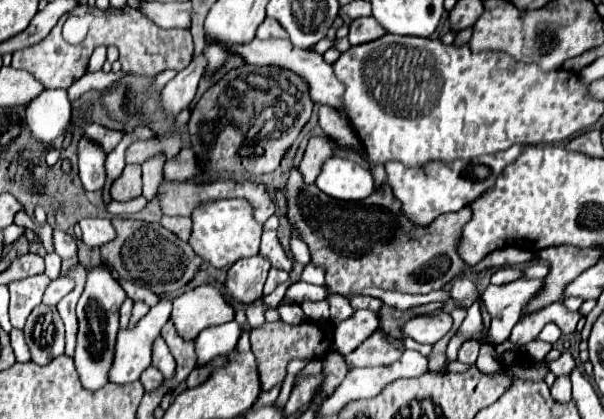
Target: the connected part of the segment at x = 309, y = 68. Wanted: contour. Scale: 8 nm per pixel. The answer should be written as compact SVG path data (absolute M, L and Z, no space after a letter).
M253 39L243 49L235 49L235 53L245 57L245 61L249 65L257 65L257 67L275 65L275 67L281 67L281 69L291 69L293 73L297 73L309 85L309 95L311 95L313 101L317 101L321 105L341 109L339 95L343 95L343 85L337 81L331 65L325 63L325 59L319 53L313 53L313 51L307 51L307 49L297 49L297 47L291 45L289 39L265 39L265 41Z

